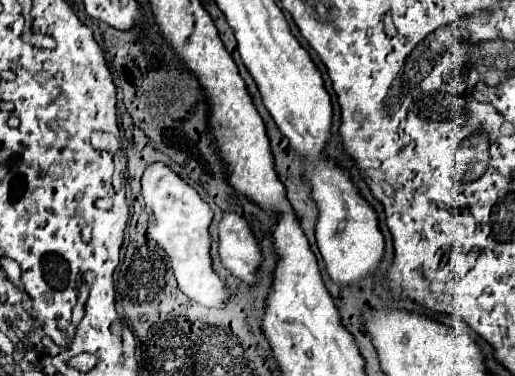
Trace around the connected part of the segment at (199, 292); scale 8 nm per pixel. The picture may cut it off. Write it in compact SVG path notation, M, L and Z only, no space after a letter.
M161 161L147 165L141 183L145 211L149 215L149 237L155 239L169 255L179 289L205 307L221 307L229 293L225 291L225 281L211 267L209 223L213 213L209 205L191 185L187 185L169 165Z

